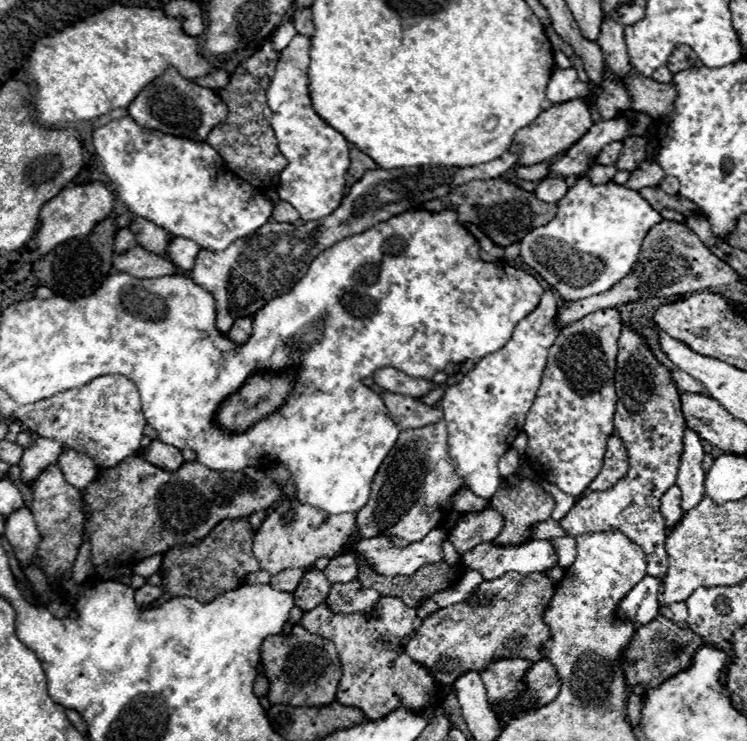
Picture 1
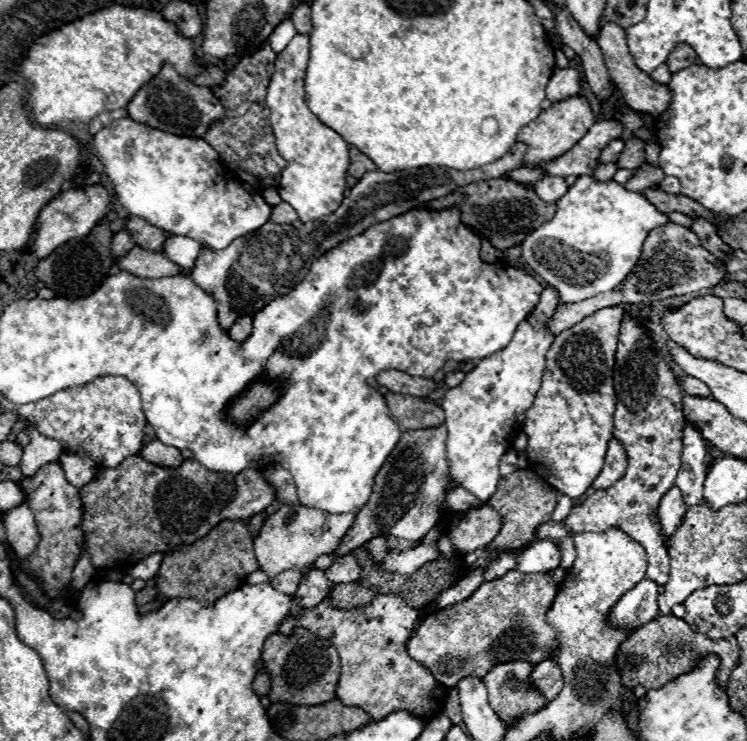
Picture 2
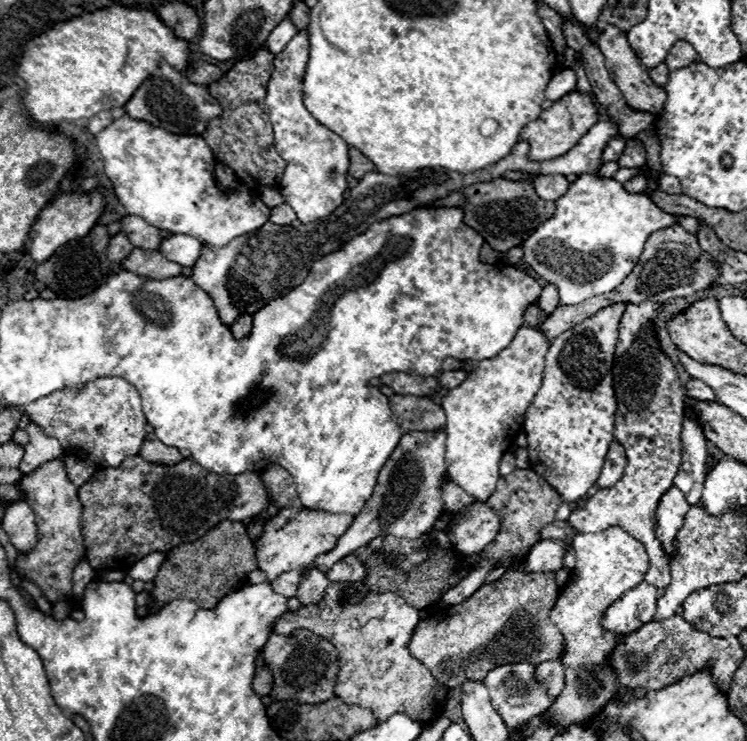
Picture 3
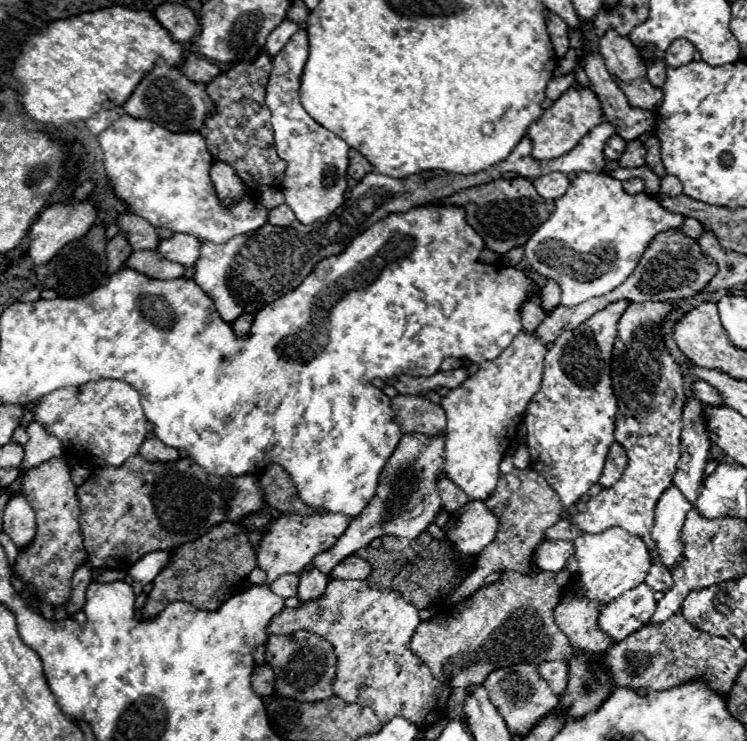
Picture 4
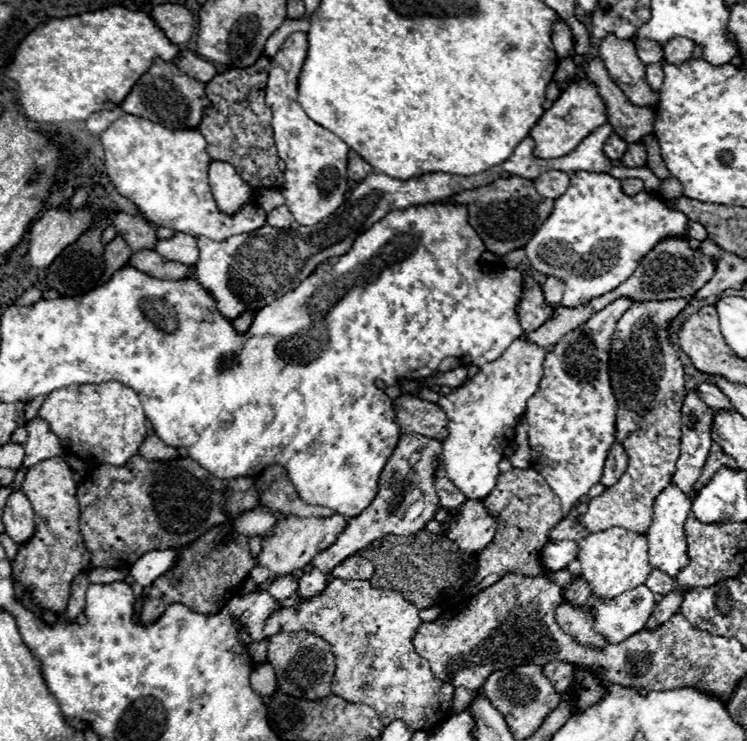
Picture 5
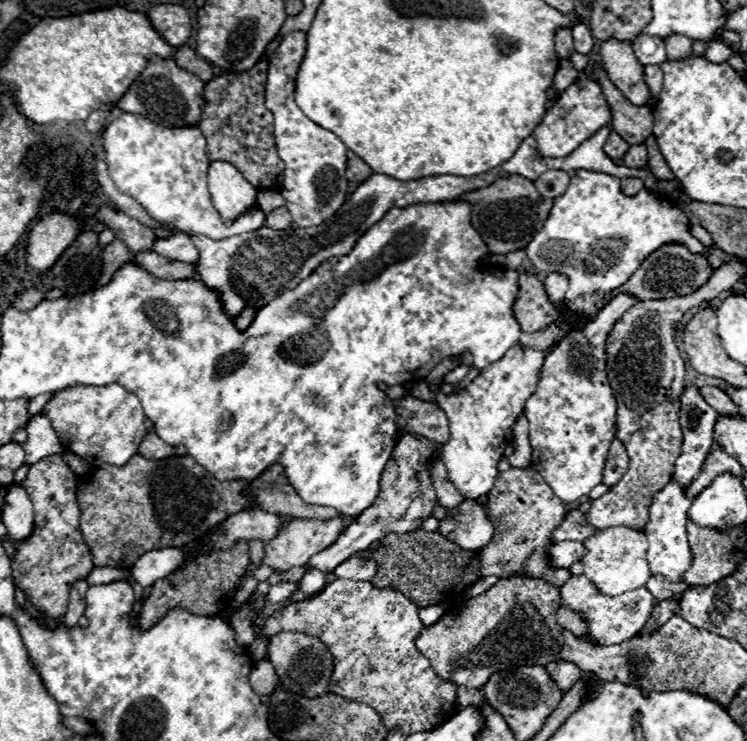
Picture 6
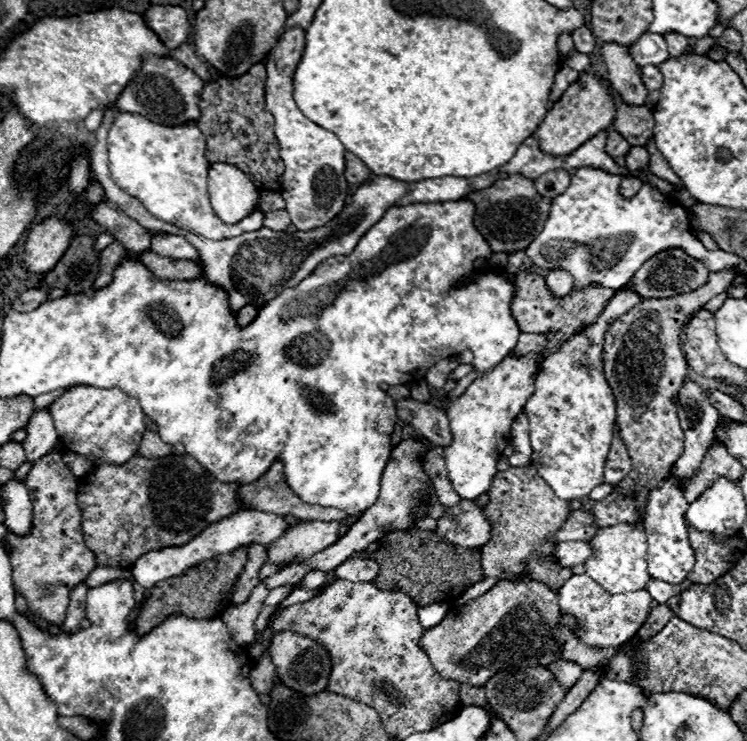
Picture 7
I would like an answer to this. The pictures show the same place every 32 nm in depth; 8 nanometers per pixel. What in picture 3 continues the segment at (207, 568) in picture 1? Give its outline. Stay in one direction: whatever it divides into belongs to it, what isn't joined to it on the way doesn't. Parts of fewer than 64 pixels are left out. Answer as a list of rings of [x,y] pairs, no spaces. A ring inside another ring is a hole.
[[[222,522],[214,526],[210,534],[204,534],[198,542],[186,546],[176,546],[174,550],[166,552],[166,562],[154,578],[154,592],[150,602],[154,610],[160,610],[164,604],[176,598],[194,600],[202,608],[214,608],[222,596],[240,590],[246,576],[258,568],[254,544],[248,538],[246,526],[242,522]]]

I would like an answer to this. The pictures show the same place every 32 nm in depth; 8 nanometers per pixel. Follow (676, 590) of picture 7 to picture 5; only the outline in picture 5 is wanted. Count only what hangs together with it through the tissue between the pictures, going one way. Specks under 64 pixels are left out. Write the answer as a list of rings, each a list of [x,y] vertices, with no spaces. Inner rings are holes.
[[[652,570],[650,576],[648,576],[648,580],[646,580],[646,586],[654,594],[662,594],[662,596],[666,596],[668,592],[672,592],[676,588],[674,580],[668,574],[662,574],[662,570]]]

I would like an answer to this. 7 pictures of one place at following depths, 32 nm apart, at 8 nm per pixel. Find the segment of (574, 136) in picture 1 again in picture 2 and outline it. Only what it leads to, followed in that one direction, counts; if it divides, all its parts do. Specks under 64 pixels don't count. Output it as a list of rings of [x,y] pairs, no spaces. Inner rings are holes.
[[[574,96],[574,98],[562,100],[558,104],[552,104],[548,110],[544,110],[538,120],[530,122],[526,128],[522,128],[518,132],[516,142],[526,144],[526,154],[524,154],[526,162],[530,162],[530,164],[548,162],[548,160],[562,156],[564,152],[568,152],[588,132],[588,128],[594,122],[596,120],[594,120],[594,114],[592,114],[588,100],[584,96]]]

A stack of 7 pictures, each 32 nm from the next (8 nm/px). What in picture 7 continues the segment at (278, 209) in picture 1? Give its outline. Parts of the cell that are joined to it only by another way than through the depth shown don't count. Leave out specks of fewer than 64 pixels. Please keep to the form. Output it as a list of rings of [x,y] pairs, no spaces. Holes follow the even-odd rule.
[[[274,210],[274,212],[268,212],[264,216],[264,226],[270,228],[270,230],[286,230],[290,226],[290,216],[286,210]]]

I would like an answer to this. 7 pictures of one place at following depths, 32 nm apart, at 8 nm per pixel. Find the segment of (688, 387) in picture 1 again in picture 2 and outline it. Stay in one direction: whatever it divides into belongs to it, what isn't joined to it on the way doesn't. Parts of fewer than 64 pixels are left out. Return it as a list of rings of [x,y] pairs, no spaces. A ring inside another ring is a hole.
[[[678,376],[678,382],[680,382],[680,386],[682,386],[682,390],[686,392],[686,394],[692,394],[692,396],[704,396],[704,398],[712,398],[712,394],[710,394],[710,390],[708,390],[708,386],[704,384],[704,382],[700,382],[700,380],[696,380],[696,378],[690,378],[690,376]]]

